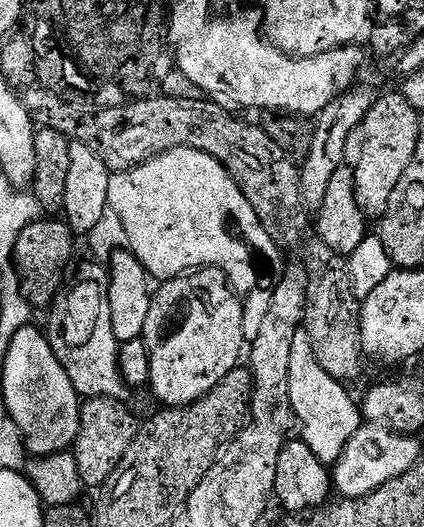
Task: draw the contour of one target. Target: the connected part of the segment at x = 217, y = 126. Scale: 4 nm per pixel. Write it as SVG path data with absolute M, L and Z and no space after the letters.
M29 87L29 88L26 88L26 89L25 89L25 90L24 90L24 93L23 93L23 100L24 100L24 103L25 103L25 110L26 110L26 111L27 111L27 112L29 112L29 117L30 117L30 118L31 118L31 120L32 120L32 121L33 121L33 124L34 124L34 126L37 126L37 127L40 127L40 128L42 128L42 129L54 129L54 130L55 130L55 131L57 131L57 132L59 132L59 133L62 133L62 135L64 135L64 136L65 136L65 137L67 137L67 138L68 138L68 139L76 139L76 140L78 140L78 141L82 141L82 143L83 143L83 144L85 144L85 145L86 145L86 146L87 146L87 147L91 147L91 151L95 151L95 155L99 155L99 159L103 159L103 163L104 163L104 164L105 164L105 166L106 166L106 167L107 167L107 168L108 168L108 169L109 169L109 171L110 171L110 174L114 174L114 173L125 173L125 172L126 172L126 171L128 171L128 169L134 169L134 167L136 167L136 166L137 166L137 165L142 165L142 163L144 163L144 161L149 161L149 160L151 160L151 159L152 159L152 157L157 157L157 156L158 156L158 155L159 155L159 154L161 154L161 153L169 153L169 152L170 152L170 151L171 151L171 150L172 150L172 149L194 149L194 150L195 150L195 151L203 151L203 152L204 152L204 153L206 153L206 154L207 154L207 155L211 155L211 159L215 159L215 160L216 160L216 161L217 161L217 162L219 162L219 164L220 164L220 165L222 165L222 167L224 167L224 168L225 168L225 169L226 169L226 171L228 171L228 173L230 173L230 175L231 175L231 176L232 176L232 177L233 177L233 178L234 178L234 179L235 179L235 183L236 183L236 184L237 184L237 186L238 186L238 187L239 187L239 188L240 188L240 189L241 189L241 190L242 190L242 191L243 191L243 195L244 195L244 196L245 196L245 198L246 198L246 199L247 199L247 203L251 203L251 207L252 207L252 208L253 208L253 210L254 210L254 211L255 211L255 215L259 215L259 223L263 223L263 227L264 227L264 228L265 228L265 230L266 230L266 231L267 231L267 235L271 235L271 239L272 239L272 240L273 240L273 242L275 242L275 243L276 243L276 244L277 244L277 247L278 247L278 249L280 249L280 250L282 250L282 251L288 251L288 249L297 249L297 248L299 248L299 247L300 247L300 245L301 245L301 244L303 244L303 243L304 243L304 241L305 241L305 240L307 240L307 239L308 239L308 237L309 237L309 233L310 233L310 237L311 237L311 239L310 239L310 241L309 241L309 242L307 242L307 243L306 243L306 245L305 245L305 246L303 246L303 247L302 247L302 249L301 249L301 257L299 257L299 261L300 261L300 264L302 264L302 265L304 265L304 267L305 267L305 270L306 270L306 271L307 271L307 295L306 295L306 296L305 296L305 319L304 319L304 322L303 322L303 328L304 328L304 329L305 329L305 331L306 331L306 333L307 333L307 335L309 335L309 336L310 336L310 337L311 337L311 346L312 346L312 347L313 347L313 348L314 348L314 349L315 349L315 356L316 356L316 358L317 358L317 359L319 359L319 364L320 364L320 366L321 366L321 367L323 367L323 370L324 370L324 371L327 371L327 374L329 374L329 375L331 375L331 376L333 376L333 377L334 377L334 379L335 379L335 380L337 380L337 381L340 381L340 382L342 382L342 383L350 383L350 382L349 382L349 381L353 381L353 380L355 380L355 379L356 379L356 377L357 377L357 376L359 376L359 375L360 375L360 373L361 373L361 368L363 368L363 367L364 367L364 365L365 365L365 364L367 364L367 358L366 358L366 356L365 356L365 354L364 354L364 353L362 353L362 351L361 351L361 301L360 301L360 300L359 300L359 298L358 298L358 296L357 296L357 294L356 294L356 292L355 292L355 285L354 285L354 282L353 282L353 281L352 281L352 280L351 280L351 274L350 274L350 272L349 272L349 267L348 267L348 264L347 264L347 261L346 261L346 258L345 258L345 257L344 257L344 256L342 256L342 254L339 254L339 253L336 253L336 252L335 252L335 251L331 251L331 247L327 247L327 243L323 243L323 242L322 242L322 241L321 241L321 238L320 238L320 237L318 237L318 236L316 236L316 235L313 235L313 236L311 236L311 213L310 213L310 210L308 210L308 209L306 209L306 207L305 207L305 200L304 200L304 199L303 199L303 195L302 195L302 194L301 194L301 174L300 174L300 172L299 172L299 169L298 169L298 166L297 166L297 165L296 165L296 164L295 164L295 161L294 161L294 158L292 158L292 157L290 157L290 156L289 156L289 154L288 154L288 153L285 153L285 152L283 152L283 151L282 151L282 150L281 150L281 148L280 148L280 147L279 147L279 143L275 143L275 139L271 139L271 135L267 135L267 134L266 134L266 133L265 133L265 130L264 130L264 128L262 128L262 126L261 126L261 125L260 125L260 124L257 124L257 123L256 123L256 125L252 125L252 123L251 123L251 122L249 122L249 121L240 121L240 119L239 119L239 118L237 118L237 117L236 117L236 115L235 115L235 114L233 114L233 113L228 113L228 111L227 111L227 110L225 110L225 109L224 109L224 107L225 107L225 108L226 108L226 106L225 106L225 105L224 105L224 104L221 104L221 103L218 103L218 102L217 102L217 101L216 101L216 100L213 100L213 99L200 99L200 100L195 100L195 99L177 99L177 98L169 98L169 97L164 97L164 96L162 96L162 95L156 95L156 97L149 97L149 98L147 98L147 99L146 99L146 101L141 101L141 100L142 100L142 99L134 99L134 100L132 100L132 101L130 101L130 102L128 102L128 103L126 103L126 104L123 104L123 105L115 105L115 106L112 106L112 107L97 107L97 108L94 108L94 106L93 106L93 105L92 105L92 104L89 104L89 105L90 105L90 106L89 106L89 105L65 105L65 100L66 100L66 98L65 98L65 97L64 97L64 96L62 96L62 94L59 94L59 93L55 93L55 92L53 92L53 90L52 90L52 89L46 89L46 88L44 88L44 87Z

